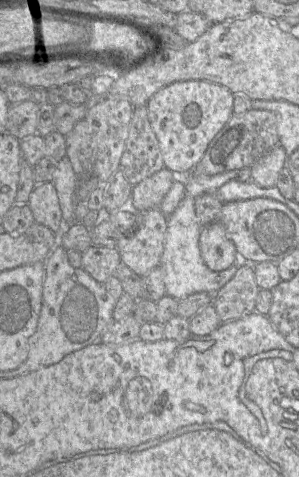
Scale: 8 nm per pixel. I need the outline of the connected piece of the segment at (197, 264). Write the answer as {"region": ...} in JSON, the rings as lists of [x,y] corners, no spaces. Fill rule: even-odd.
{"region":[[[238,170],[228,171],[214,176],[197,176],[191,173],[182,178],[185,185],[185,196],[176,210],[167,218],[165,244],[160,265],[164,270],[166,295],[182,300],[194,293],[207,292],[215,294],[244,265],[247,260],[237,252],[236,263],[223,271],[213,271],[204,263],[199,247],[199,237],[202,227],[195,212],[195,199],[205,192],[213,191],[228,178],[237,175]]]}

